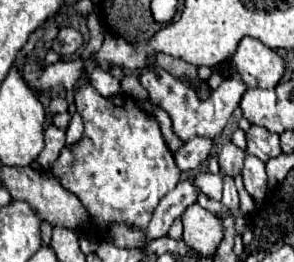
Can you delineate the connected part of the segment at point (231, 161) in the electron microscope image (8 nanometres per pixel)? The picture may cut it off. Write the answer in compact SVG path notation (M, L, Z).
M226 143L220 153L218 153L218 165L220 165L220 175L230 175L238 177L242 171L242 161L244 161L244 151L240 151L236 145Z

